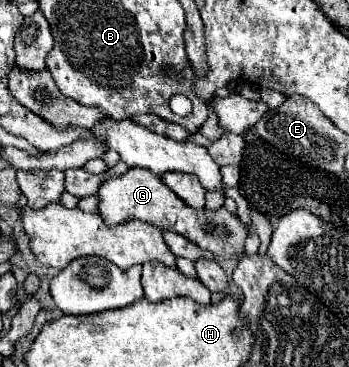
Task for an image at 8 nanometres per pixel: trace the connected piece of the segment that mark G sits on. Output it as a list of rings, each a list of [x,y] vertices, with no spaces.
[[[133,167],[125,175],[105,181],[99,187],[97,197],[101,201],[99,215],[103,215],[105,223],[109,225],[117,225],[129,217],[135,217],[159,229],[167,229],[183,235],[197,247],[211,251],[217,259],[239,259],[245,255],[245,239],[249,231],[247,225],[239,219],[239,215],[229,213],[225,207],[219,207],[217,211],[209,211],[205,207],[193,209],[181,197],[173,195],[173,191],[165,187],[161,177],[153,175],[151,171],[145,171],[143,167]]]

